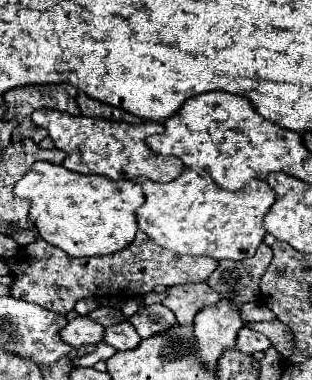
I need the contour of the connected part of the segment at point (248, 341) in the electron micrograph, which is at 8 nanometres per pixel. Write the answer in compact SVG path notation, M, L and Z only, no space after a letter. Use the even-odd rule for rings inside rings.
M246 326L238 332L236 348L238 348L238 350L242 350L244 354L264 352L264 350L268 350L270 346L272 346L272 344L270 344L270 340L268 340L264 334L260 334L260 332L254 332L254 330L246 328Z

